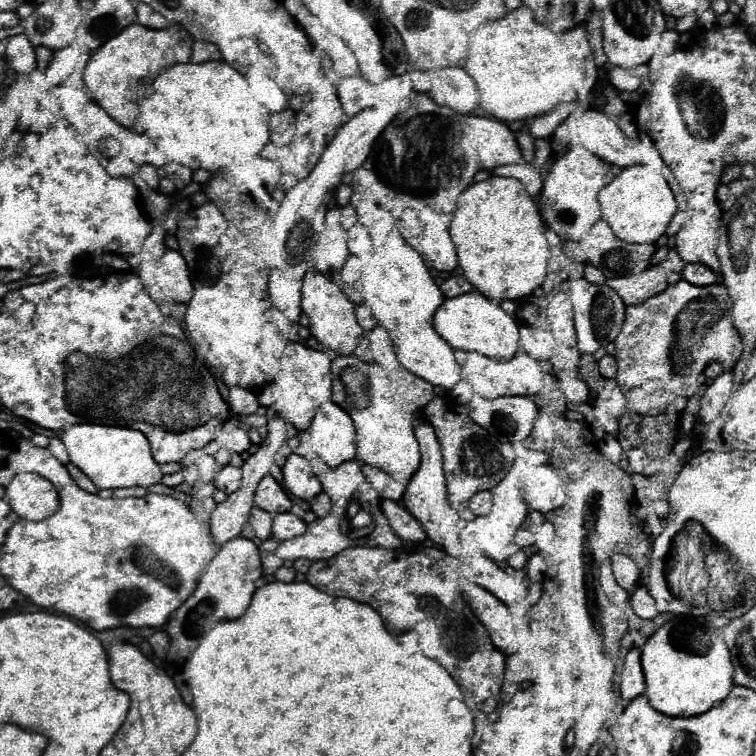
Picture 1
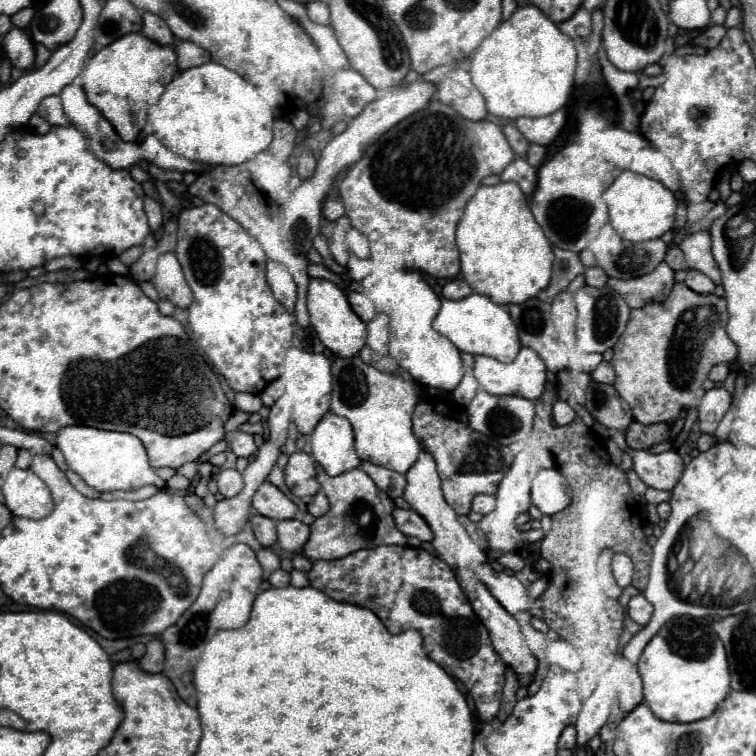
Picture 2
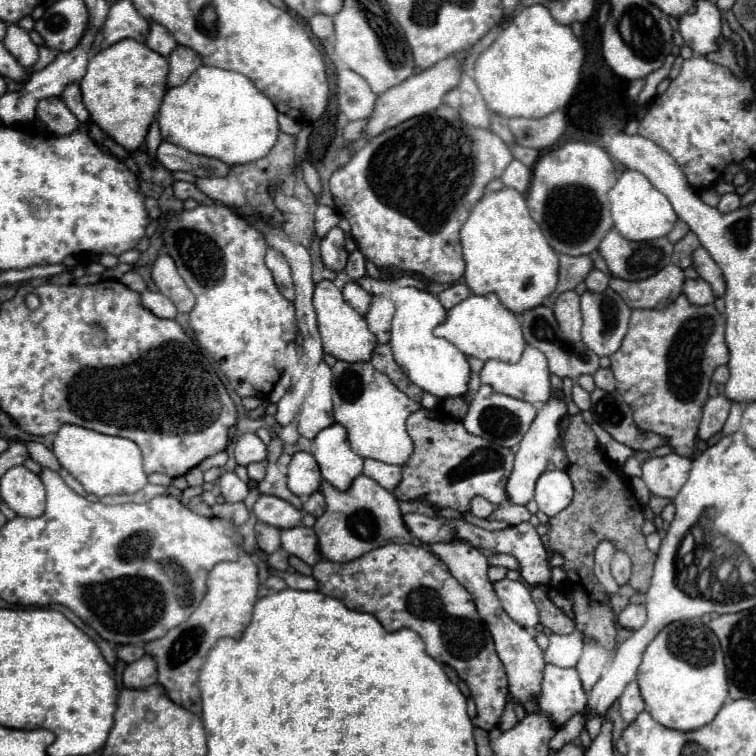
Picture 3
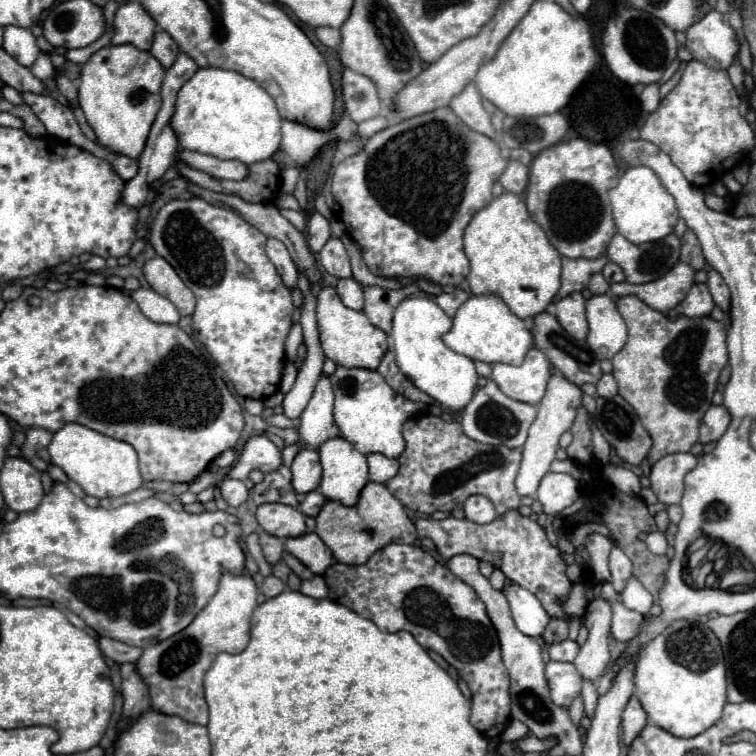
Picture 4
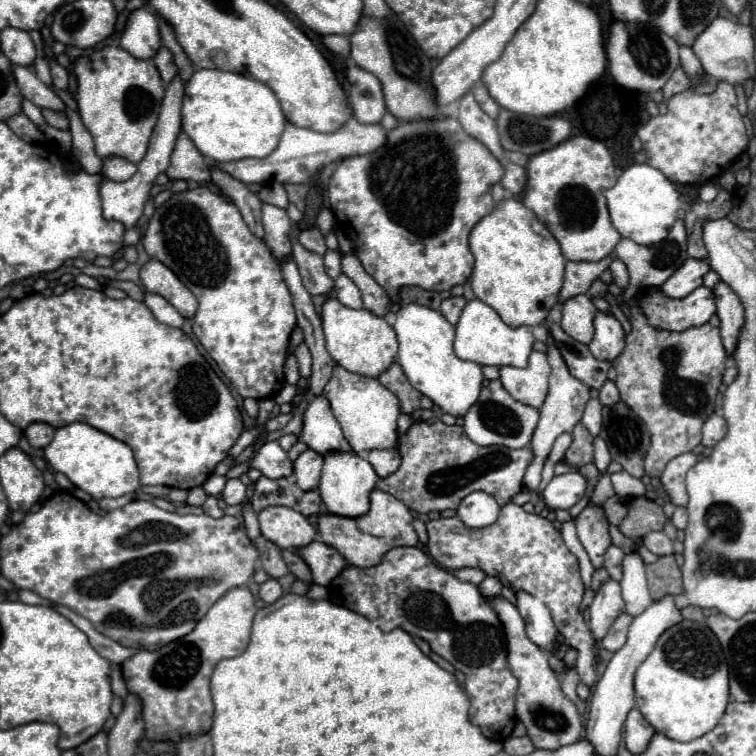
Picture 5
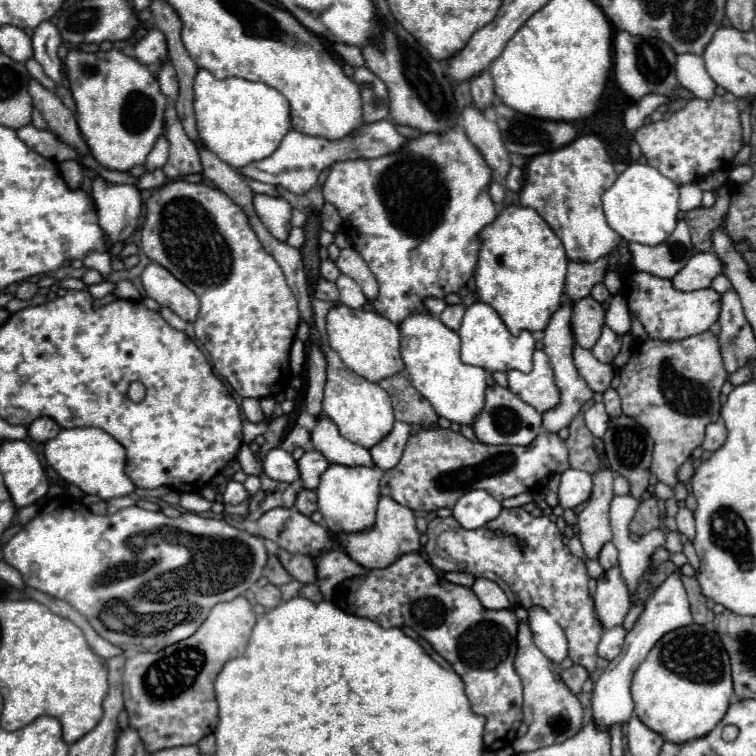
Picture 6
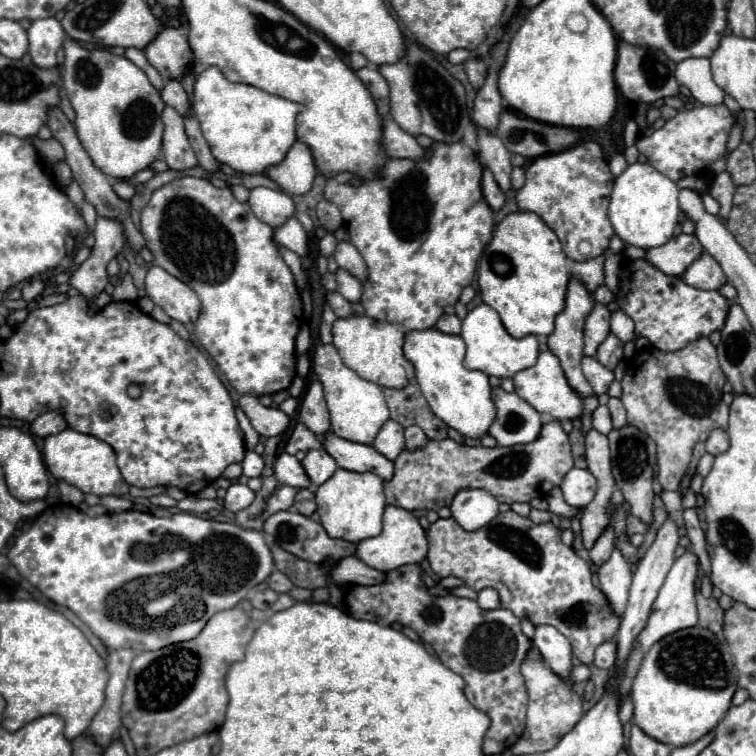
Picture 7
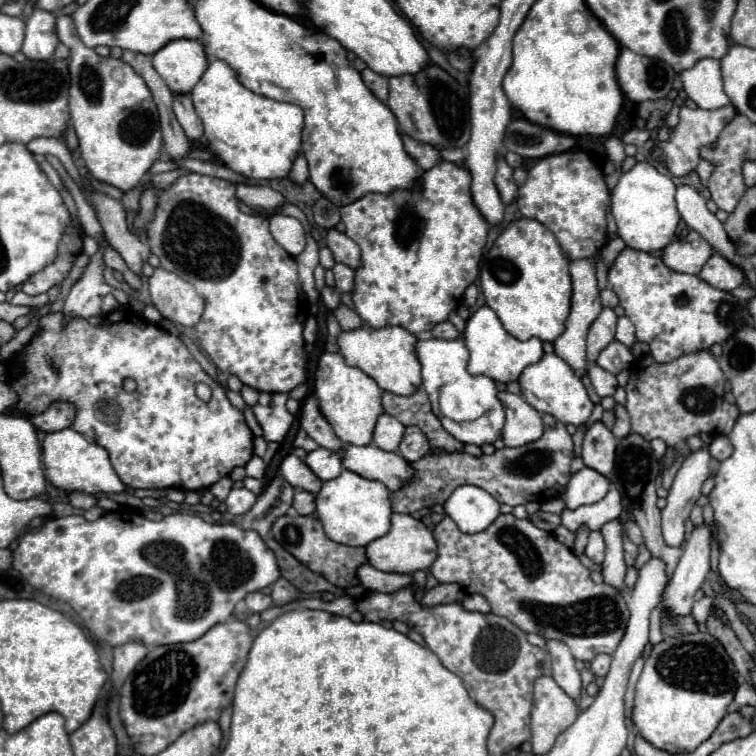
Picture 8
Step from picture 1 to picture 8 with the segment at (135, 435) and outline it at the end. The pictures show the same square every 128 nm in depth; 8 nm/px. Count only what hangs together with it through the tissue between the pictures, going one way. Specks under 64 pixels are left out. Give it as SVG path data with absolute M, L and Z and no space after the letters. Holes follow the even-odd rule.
M64 428L58 432L46 434L46 438L42 442L42 464L44 464L46 480L64 492L114 494L114 492L122 492L126 488L110 464L108 452L102 446L88 442L80 432L76 432L72 428Z

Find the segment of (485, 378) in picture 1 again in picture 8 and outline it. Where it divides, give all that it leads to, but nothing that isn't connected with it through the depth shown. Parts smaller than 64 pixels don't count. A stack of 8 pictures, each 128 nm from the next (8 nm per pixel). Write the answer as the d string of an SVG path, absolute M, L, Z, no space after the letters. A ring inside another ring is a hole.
M544 354L544 358L538 364L532 364L522 372L518 382L520 382L520 388L522 388L524 400L530 406L534 406L538 412L552 414L562 424L582 426L582 424L588 422L592 408L594 408L594 402L590 400L582 380L576 376L576 372L560 356Z

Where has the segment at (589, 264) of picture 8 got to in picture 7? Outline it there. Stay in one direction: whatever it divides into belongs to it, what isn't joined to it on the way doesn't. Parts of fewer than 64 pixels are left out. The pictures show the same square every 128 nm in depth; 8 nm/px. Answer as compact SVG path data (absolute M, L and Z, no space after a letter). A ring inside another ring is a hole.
M572 278L568 284L568 294L566 294L566 308L562 310L562 314L556 316L556 330L548 336L548 348L552 354L558 356L564 374L570 382L570 386L582 394L582 396L590 396L594 394L588 380L582 374L582 358L584 358L584 320L588 318L588 314L592 312L596 300L592 296L592 292L588 292L588 288L584 288L584 284L580 284L580 280Z

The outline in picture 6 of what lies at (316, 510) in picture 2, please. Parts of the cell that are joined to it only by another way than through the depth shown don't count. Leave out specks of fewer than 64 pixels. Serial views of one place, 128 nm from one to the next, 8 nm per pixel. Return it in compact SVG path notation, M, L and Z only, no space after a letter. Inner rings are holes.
M306 488L300 490L294 508L296 508L298 512L302 512L304 516L310 516L310 514L316 510L316 492L314 492L314 490L306 490Z

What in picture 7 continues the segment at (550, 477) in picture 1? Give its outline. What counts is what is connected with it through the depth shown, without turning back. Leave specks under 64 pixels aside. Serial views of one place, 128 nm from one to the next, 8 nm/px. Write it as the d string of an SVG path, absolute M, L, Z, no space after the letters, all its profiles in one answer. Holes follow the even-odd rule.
M572 468L564 476L564 482L560 488L562 488L564 500L570 506L586 508L596 496L596 478L586 468Z

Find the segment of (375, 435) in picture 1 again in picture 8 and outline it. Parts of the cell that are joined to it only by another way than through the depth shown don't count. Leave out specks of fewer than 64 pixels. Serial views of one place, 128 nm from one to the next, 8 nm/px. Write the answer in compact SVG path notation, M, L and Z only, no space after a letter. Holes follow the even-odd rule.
M324 354L320 358L318 370L316 370L316 396L318 396L322 416L334 428L334 434L344 444L366 446L372 442L376 418L384 410L380 404L382 390L368 374L364 374L360 368L346 366L346 362L340 354Z

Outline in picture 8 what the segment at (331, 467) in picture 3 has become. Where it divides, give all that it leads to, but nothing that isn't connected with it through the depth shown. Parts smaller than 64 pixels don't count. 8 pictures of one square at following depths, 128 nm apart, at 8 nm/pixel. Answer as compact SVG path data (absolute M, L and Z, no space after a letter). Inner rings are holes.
M344 470L338 478L324 482L316 494L316 514L330 540L346 546L368 546L372 540L390 532L390 492L376 480L366 480L352 470Z

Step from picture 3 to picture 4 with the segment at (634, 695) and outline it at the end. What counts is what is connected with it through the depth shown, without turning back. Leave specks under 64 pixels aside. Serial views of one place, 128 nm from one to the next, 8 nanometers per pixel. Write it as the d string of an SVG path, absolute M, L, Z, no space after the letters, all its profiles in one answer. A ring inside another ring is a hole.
M636 696L630 698L624 716L622 716L622 740L626 746L632 744L632 740L636 740L636 736L640 736L640 732L644 730L644 726L648 724L646 712L642 708L642 704L638 702Z

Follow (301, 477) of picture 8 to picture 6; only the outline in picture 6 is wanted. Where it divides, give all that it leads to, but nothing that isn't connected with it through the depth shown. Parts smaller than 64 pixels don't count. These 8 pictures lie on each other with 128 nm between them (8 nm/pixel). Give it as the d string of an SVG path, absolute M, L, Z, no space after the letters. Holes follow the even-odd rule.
M274 448L274 450L270 450L270 452L266 454L266 458L264 458L264 472L266 472L272 480L288 482L288 484L300 478L296 460L292 458L292 454L288 454L288 452L282 450L282 448Z

